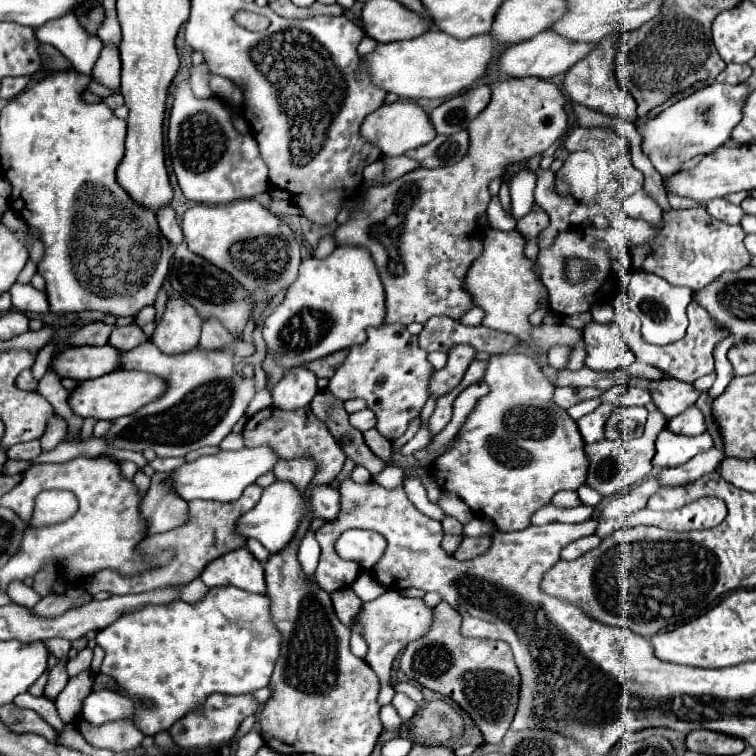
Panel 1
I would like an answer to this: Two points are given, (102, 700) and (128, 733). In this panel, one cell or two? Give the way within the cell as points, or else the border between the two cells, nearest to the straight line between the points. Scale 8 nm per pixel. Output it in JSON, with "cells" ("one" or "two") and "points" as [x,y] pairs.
{"cells":"two","points":[[81,718],[90,722],[90,724],[95,724],[97,726],[106,724],[106,722],[111,722],[114,720],[131,719]]}

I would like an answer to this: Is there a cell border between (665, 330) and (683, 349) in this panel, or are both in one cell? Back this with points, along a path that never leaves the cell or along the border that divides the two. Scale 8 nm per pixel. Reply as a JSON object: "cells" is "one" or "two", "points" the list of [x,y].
{"cells":"two","points":[[632,312],[641,320],[641,333],[646,342],[660,346],[674,344],[675,341],[682,340],[686,335],[689,326],[687,307],[692,301]]}

